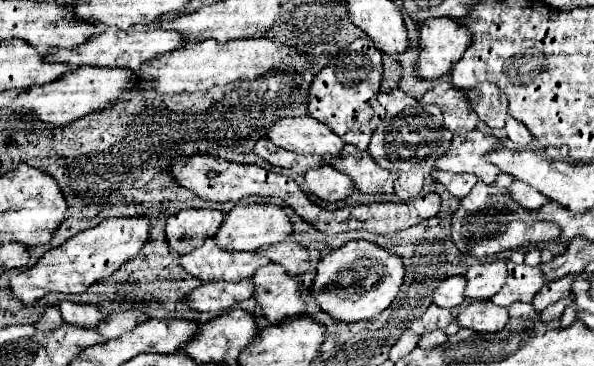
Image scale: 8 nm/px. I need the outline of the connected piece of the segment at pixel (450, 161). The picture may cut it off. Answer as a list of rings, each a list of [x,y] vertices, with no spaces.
[[[471,131],[467,135],[455,135],[449,151],[435,163],[441,171],[473,173],[485,183],[495,183],[499,169],[487,163],[487,153],[503,147],[503,141],[495,135]]]

